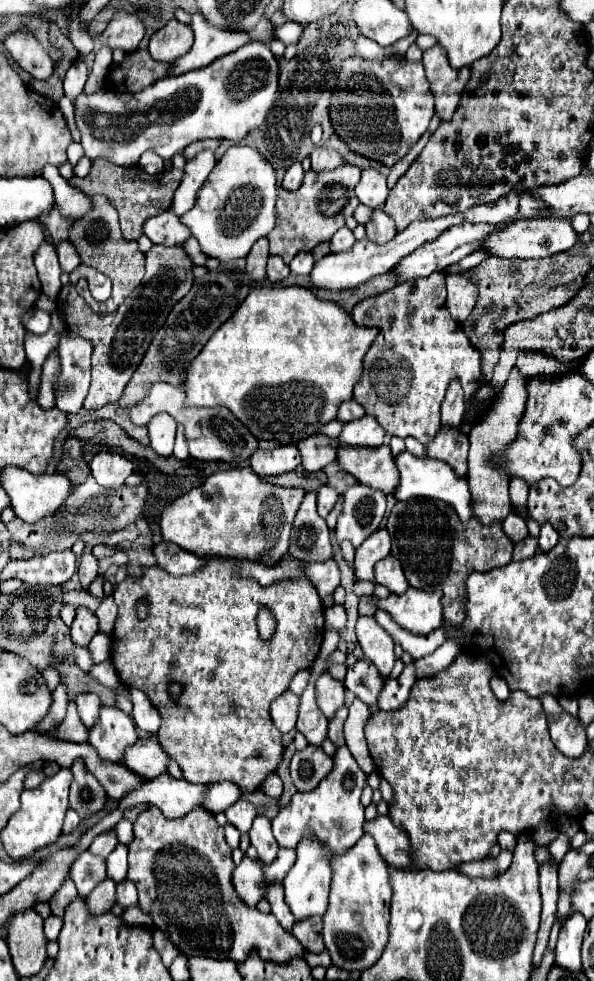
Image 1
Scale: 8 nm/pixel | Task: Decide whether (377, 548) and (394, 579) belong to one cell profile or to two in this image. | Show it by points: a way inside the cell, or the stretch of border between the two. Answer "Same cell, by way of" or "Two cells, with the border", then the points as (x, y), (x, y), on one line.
Two cells, with the border (374, 581), (375, 564), (379, 562), (379, 560), (386, 558), (390, 553)

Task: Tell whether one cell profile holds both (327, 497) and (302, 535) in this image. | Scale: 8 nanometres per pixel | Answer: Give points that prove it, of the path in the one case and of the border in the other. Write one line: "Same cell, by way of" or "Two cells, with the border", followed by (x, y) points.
Two cells, with the border (317, 491), (317, 510), (319, 516), (321, 516), (321, 518), (326, 519)

